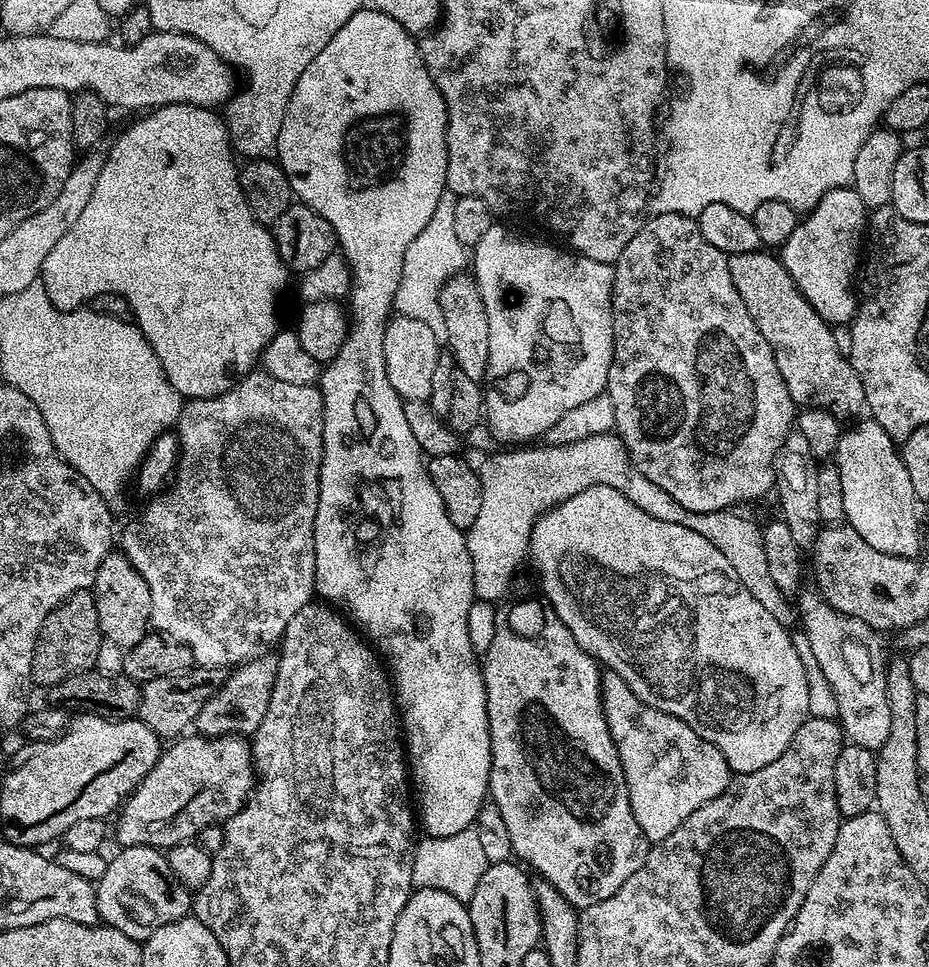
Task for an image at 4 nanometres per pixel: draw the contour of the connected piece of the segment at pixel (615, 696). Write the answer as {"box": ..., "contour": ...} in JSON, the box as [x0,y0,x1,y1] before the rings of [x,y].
{"box":[600,672,730,843],"contour":[[[616,672],[601,675],[600,697],[622,762],[634,818],[649,843],[660,843],[699,806],[727,790],[730,769],[726,758],[718,746],[695,734],[686,722],[642,702]]]}

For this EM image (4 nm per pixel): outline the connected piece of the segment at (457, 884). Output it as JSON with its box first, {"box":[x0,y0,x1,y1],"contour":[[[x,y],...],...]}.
{"box":[412,827,489,902],"contour":[[[475,827],[458,830],[458,834],[450,834],[450,838],[425,835],[423,839],[416,840],[416,853],[412,863],[413,885],[416,888],[446,890],[446,894],[454,894],[454,898],[465,902],[469,900],[489,866]]]}

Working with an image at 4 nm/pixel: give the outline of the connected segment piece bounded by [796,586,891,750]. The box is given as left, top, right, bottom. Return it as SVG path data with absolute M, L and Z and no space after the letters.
M805 587L796 598L798 620L834 692L837 719L844 731L845 739L854 745L878 749L882 742L886 742L891 727L890 704L885 682L886 656L882 654L879 642L881 639L861 619L844 615L830 607L818 588L808 587Z

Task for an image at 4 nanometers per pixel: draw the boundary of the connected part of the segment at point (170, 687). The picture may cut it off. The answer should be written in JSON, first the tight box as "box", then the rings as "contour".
{"box":[138,667,226,738],"contour":[[[193,667],[182,672],[178,676],[163,676],[153,680],[143,681],[140,689],[140,711],[138,718],[154,734],[161,738],[179,738],[195,725],[198,718],[198,710],[206,706],[206,702],[224,684],[226,677],[223,668]]]}

